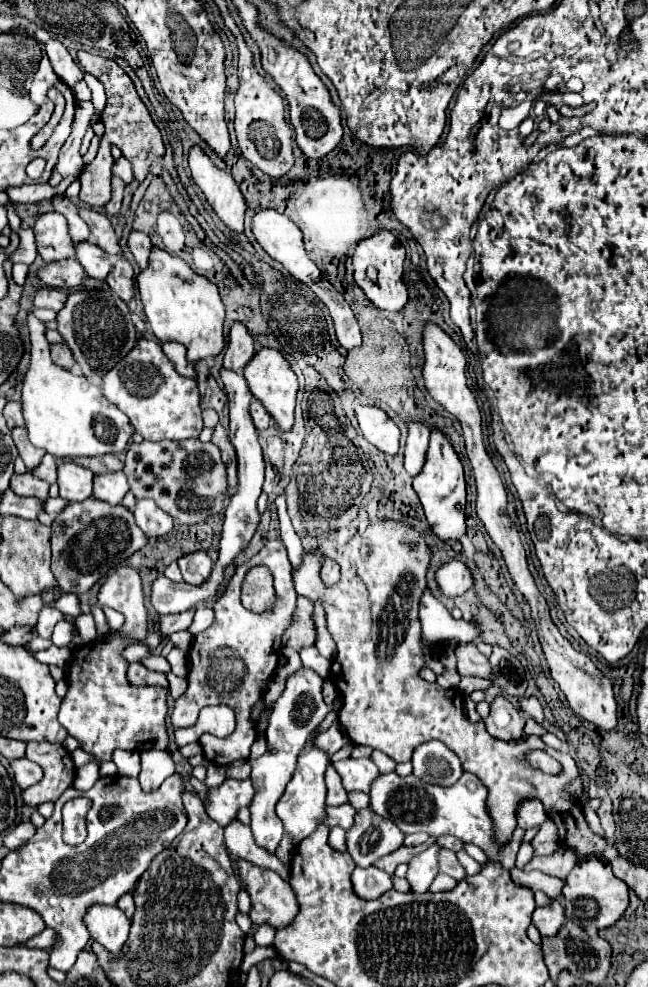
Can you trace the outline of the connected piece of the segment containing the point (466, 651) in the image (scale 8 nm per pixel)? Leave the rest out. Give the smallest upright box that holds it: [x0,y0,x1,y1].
[455,644,491,678]

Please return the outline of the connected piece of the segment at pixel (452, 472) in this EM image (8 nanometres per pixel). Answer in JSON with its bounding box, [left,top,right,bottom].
[413,430,465,540]

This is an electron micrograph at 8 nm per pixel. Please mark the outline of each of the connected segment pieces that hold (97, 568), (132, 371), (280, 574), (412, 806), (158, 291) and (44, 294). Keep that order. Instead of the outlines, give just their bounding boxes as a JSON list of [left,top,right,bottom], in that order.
[[51,498,147,594],[103,338,203,440],[171,540,297,766],[369,772,525,870],[137,248,225,364],[35,286,67,312]]

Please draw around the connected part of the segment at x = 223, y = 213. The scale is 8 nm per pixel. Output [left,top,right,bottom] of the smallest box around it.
[189,146,245,234]

